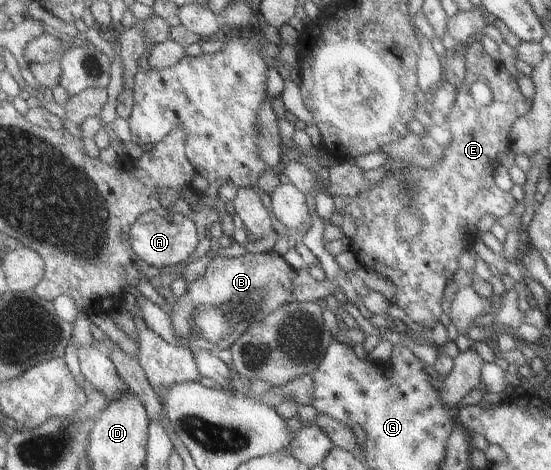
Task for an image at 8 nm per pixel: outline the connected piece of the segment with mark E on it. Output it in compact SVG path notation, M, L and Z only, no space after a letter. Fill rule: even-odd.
M480 41L468 44L464 57L465 78L463 78L463 83L456 88L453 106L445 111L444 127L449 129L453 138L444 146L443 158L437 164L433 164L433 168L419 168L402 159L396 159L387 164L393 165L395 170L383 176L379 182L375 182L369 190L363 190L357 196L332 195L337 213L349 214L357 225L353 240L346 240L348 251L357 256L357 260L363 267L377 272L395 284L395 296L391 298L391 301L404 310L407 318L424 326L428 333L440 321L443 291L447 282L451 281L453 274L459 268L459 255L463 250L470 249L477 239L476 223L487 214L495 220L507 216L513 213L519 204L509 191L503 191L495 184L494 172L499 166L497 156L510 149L509 130L512 124L520 116L527 114L532 105L531 100L525 98L519 91L516 79L509 73L506 66L501 61L493 59L483 49ZM477 81L484 82L493 93L490 105L481 105L472 101L471 84ZM405 206L413 208L413 212L421 218L421 232L415 236L415 240L399 238L397 216L403 212Z

